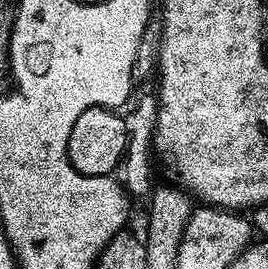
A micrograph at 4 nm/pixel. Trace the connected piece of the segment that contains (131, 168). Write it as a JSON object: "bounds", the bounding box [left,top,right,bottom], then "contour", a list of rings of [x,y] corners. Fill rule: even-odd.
{"bounds":[119,26,159,198],"contour":[[[148,26],[143,32],[143,40],[137,50],[134,79],[138,81],[137,90],[132,90],[127,101],[123,103],[123,121],[125,122],[125,138],[127,145],[120,161],[119,176],[128,193],[135,198],[146,197],[153,188],[151,184],[151,160],[153,164],[153,137],[155,134],[155,110],[159,102],[157,84],[152,77],[157,72],[158,27]],[[139,80],[143,80],[139,84]]]}

